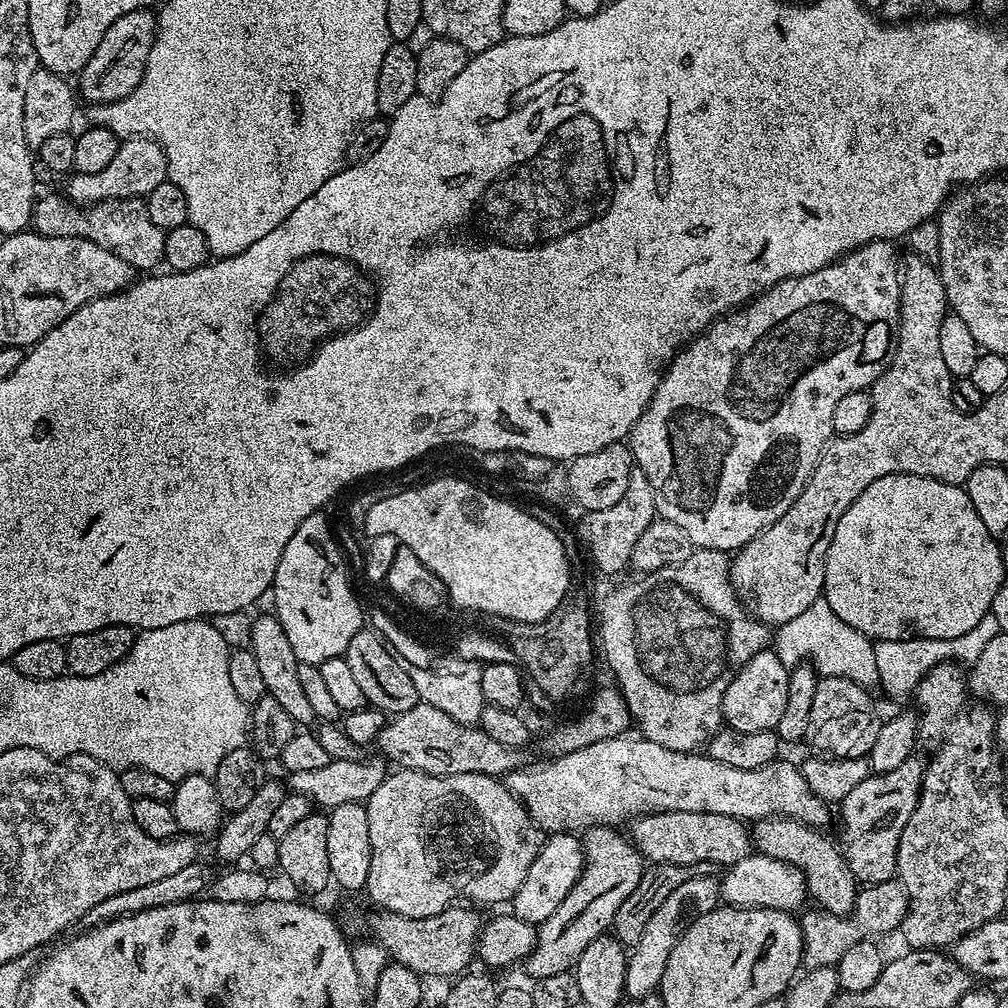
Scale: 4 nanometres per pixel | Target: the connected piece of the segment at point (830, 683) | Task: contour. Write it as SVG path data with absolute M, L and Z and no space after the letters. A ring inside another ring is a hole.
M826 676L816 681L814 690L814 706L810 706L810 722L808 723L807 743L812 743L817 753L828 758L845 760L846 758L867 757L869 750L874 746L874 738L878 738L878 730L882 723L882 716L876 713L872 705L869 689L858 686L846 678Z

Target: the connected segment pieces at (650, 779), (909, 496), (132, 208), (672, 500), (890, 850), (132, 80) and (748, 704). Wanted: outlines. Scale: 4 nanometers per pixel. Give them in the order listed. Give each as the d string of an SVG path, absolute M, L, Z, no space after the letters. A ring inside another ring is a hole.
M625 734L623 736L615 736L614 738L606 738L597 744L590 746L582 746L573 752L565 752L557 755L556 760L552 760L549 764L532 764L529 768L525 766L517 766L513 772L509 772L506 777L508 788L524 805L528 812L528 817L540 827L541 833L555 834L557 832L571 832L573 834L583 833L590 828L599 828L601 826L620 826L620 823L631 821L637 816L649 816L651 812L705 812L706 814L726 814L735 820L745 822L755 822L765 820L771 816L785 816L791 820L797 820L803 824L808 824L811 828L823 829L824 823L828 820L829 805L818 798L818 794L814 794L814 790L810 790L810 786L806 786L806 780L802 778L800 769L794 763L791 764L788 760L777 758L771 760L766 766L758 766L758 770L738 770L738 766L726 766L722 762L718 762L712 756L701 754L700 752L679 752L678 750L666 750L666 746L658 746L658 742L650 742L643 738L637 738L635 735Z
M886 474L878 478L878 482L870 482L854 502L850 502L850 510L842 514L838 526L834 530L834 538L830 542L830 550L826 554L824 563L824 591L822 598L830 602L830 610L846 622L846 626L854 626L863 636L878 640L913 640L914 638L958 638L962 634L970 634L982 618L989 616L994 602L994 594L1006 583L1004 576L1004 556L1000 553L997 537L986 530L982 518L978 518L974 510L974 502L964 493L958 484L947 484L929 476L915 476L914 474Z
M67 195L44 196L32 208L31 227L38 234L50 238L86 238L110 254L118 254L122 262L130 262L133 270L152 270L164 259L165 229L154 226L144 200L101 200L99 204L81 206L72 203Z
M871 240L852 252L845 252L839 260L822 266L820 270L779 280L760 295L753 296L747 304L715 320L695 340L688 341L664 369L646 410L638 418L630 433L632 459L635 467L640 468L642 474L646 474L650 487L654 490L657 517L676 523L690 537L690 542L696 548L709 548L732 554L746 542L750 542L750 538L766 530L766 526L778 522L778 518L782 518L782 514L790 510L794 498L802 494L818 458L824 453L824 447L833 439L834 406L838 406L839 399L845 394L871 389L872 383L887 368L900 329L902 264L901 261L896 261L896 247L897 245L891 240Z
M913 754L894 770L870 774L858 782L858 786L854 786L844 800L839 801L840 852L846 858L853 878L861 885L886 882L895 877L898 842L906 822L910 822L910 814L914 814L914 806L918 806L926 767L925 761L920 761L918 757Z
M139 8L130 10L130 14L122 14L122 18L118 18L118 22L110 26L110 30L106 30L102 42L98 42L98 50L94 50L90 62L86 62L86 66L78 74L79 95L83 99L85 96L89 105L113 104L114 101L129 96L138 82L142 82L142 74L146 74L146 62L154 46L157 19L155 11Z
M765 650L751 656L732 679L730 686L726 686L726 694L722 698L724 724L743 732L774 730L778 726L778 718L782 718L783 708L786 707L789 671L775 651Z

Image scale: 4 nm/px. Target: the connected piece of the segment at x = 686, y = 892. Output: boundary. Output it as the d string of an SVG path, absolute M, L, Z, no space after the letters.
M694 874L686 882L682 882L682 886L678 886L678 890L674 890L672 896L666 898L666 902L662 902L662 906L658 906L658 910L654 910L654 914L650 914L650 922L646 922L646 930L642 930L642 938L638 938L635 949L628 958L624 991L629 997L643 998L653 995L659 989L662 970L666 970L666 961L670 958L670 950L674 950L680 933L684 931L686 925L693 918L715 910L721 903L721 900L720 880L717 877Z

